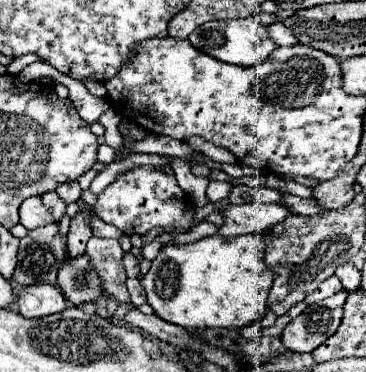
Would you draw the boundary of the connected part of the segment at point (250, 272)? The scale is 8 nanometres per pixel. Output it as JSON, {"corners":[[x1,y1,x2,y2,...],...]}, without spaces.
{"corners":[[256,234,244,236,208,236,184,246,164,246,160,254,152,260,152,266,146,276,142,276,142,286,148,296,148,304,154,312,170,322,180,324,182,328,227,328,240,329,250,322,260,321,268,312,268,292,272,288,274,274,264,264,264,242]]}

